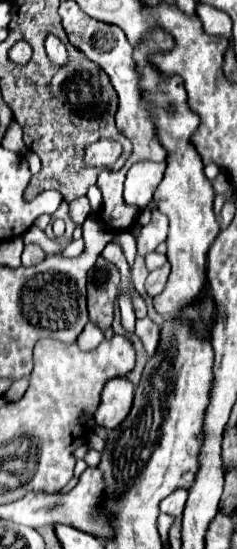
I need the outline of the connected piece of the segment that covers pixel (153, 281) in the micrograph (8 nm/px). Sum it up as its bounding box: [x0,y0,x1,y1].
[146,261,170,297]

